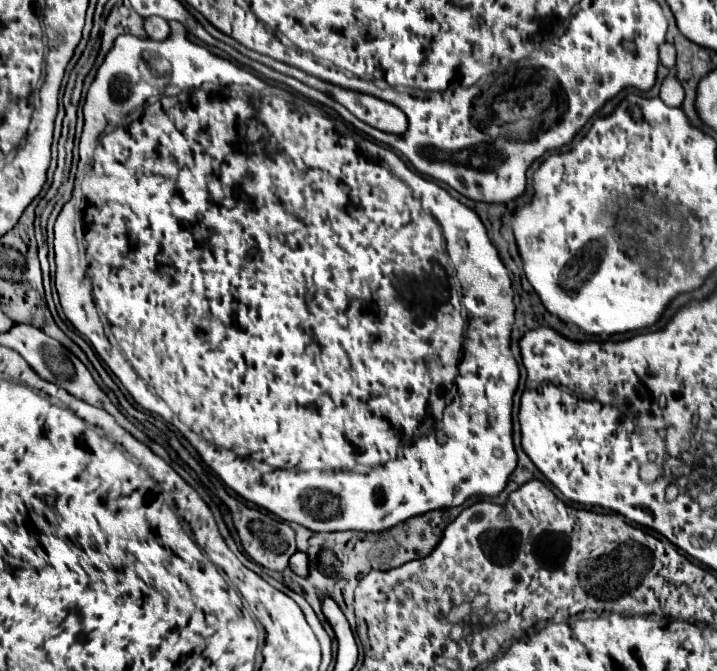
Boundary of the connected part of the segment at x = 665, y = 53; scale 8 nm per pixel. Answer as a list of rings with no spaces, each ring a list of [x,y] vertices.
[[[664,43],[659,48],[660,63],[668,68],[672,68],[676,63],[676,50],[673,45]]]

